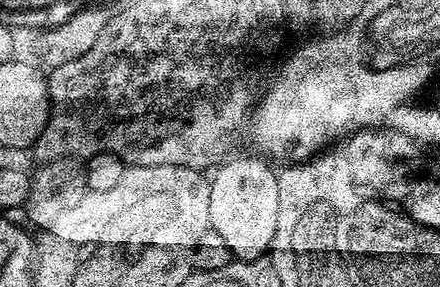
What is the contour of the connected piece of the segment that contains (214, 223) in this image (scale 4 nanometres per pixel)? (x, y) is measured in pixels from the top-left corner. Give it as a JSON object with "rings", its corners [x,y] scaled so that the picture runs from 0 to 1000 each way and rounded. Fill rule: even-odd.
{"rings":[[[532,551],[509,561],[486,596],[489,624],[477,624],[477,798],[493,805],[511,833],[511,850],[520,850],[536,902],[595,899],[614,875],[616,840],[630,808],[634,627],[627,596],[616,596],[589,551]]]}

